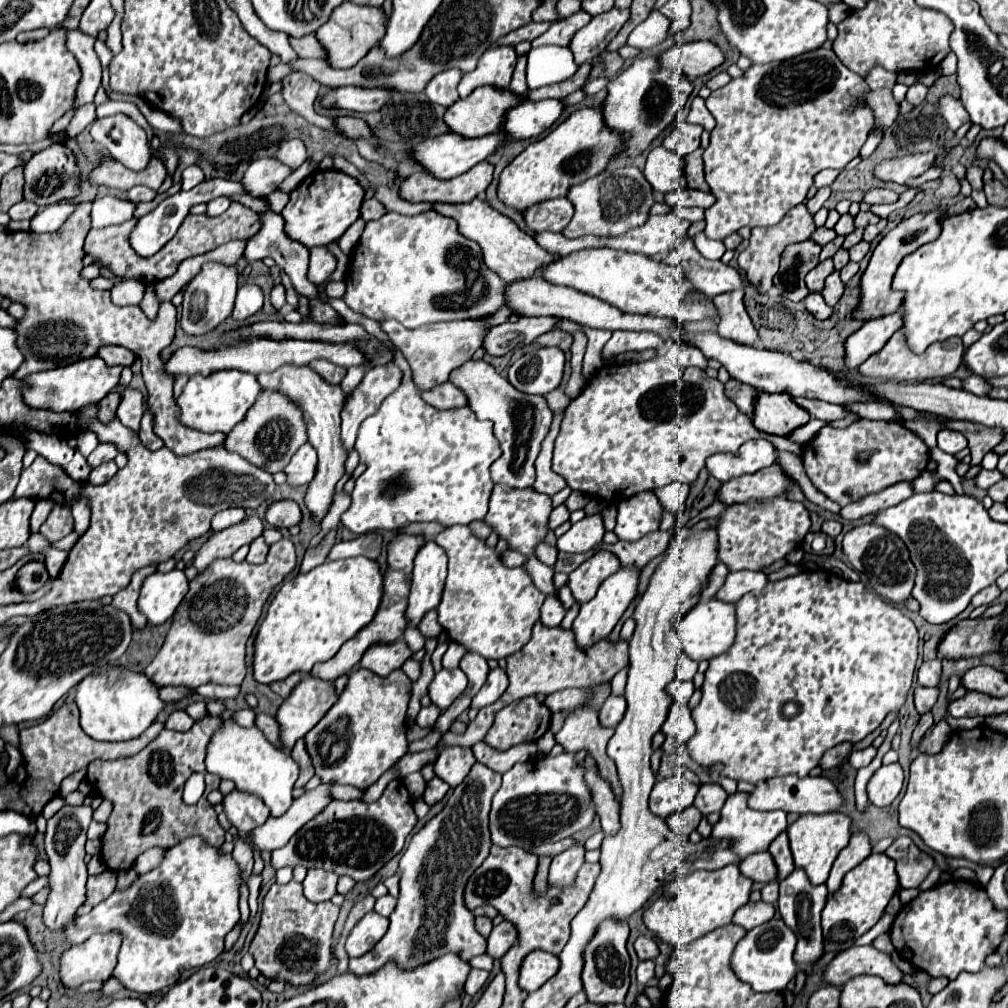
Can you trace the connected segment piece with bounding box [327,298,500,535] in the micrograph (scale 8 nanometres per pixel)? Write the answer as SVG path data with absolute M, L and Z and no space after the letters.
M342 299L327 301L347 323L362 325L390 347L394 351L393 362L403 371L400 387L358 429L356 451L366 471L356 479L352 507L340 517L340 523L354 535L362 535L370 531L398 531L416 521L436 521L452 527L484 519L494 489L490 465L500 457L492 423L480 421L468 407L452 411L432 409L412 385L408 361L380 329L380 322L352 311Z

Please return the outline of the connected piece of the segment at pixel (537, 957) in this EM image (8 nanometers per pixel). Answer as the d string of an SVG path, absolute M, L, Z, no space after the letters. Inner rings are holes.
M534 951L524 959L522 971L520 971L520 987L526 991L540 989L550 977L554 977L560 969L560 959L546 951Z

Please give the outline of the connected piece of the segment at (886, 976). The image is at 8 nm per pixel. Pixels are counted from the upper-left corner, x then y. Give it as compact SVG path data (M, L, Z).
M872 945L852 947L840 953L826 969L826 981L830 985L844 985L856 975L878 975L888 985L902 983L902 971L894 965L890 955L874 949Z

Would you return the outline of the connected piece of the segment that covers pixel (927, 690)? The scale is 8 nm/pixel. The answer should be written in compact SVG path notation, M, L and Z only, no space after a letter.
M916 687L914 689L914 705L916 705L916 711L922 715L926 711L930 711L934 707L938 699L938 689L936 687Z

